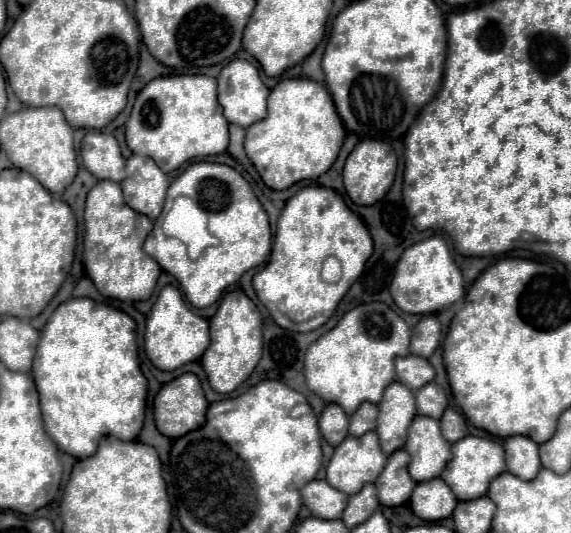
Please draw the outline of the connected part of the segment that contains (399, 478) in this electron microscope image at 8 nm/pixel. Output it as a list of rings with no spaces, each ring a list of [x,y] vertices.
[[[397,449],[397,453],[389,455],[385,469],[375,481],[381,505],[399,507],[409,501],[415,481],[407,473],[407,463],[409,463],[409,453],[405,449]]]

